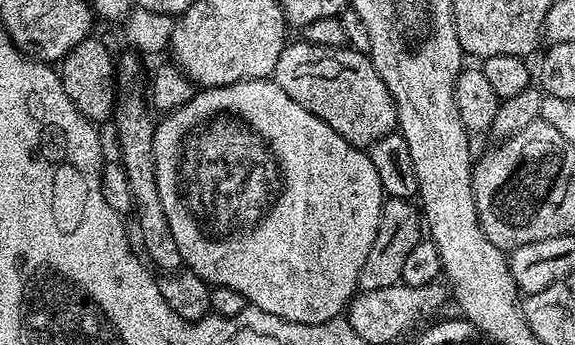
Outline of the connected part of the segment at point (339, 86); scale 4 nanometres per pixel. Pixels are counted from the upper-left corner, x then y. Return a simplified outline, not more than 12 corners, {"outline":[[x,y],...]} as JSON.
{"outline":[[287,43],[274,83],[355,148],[397,129],[369,55]]}

